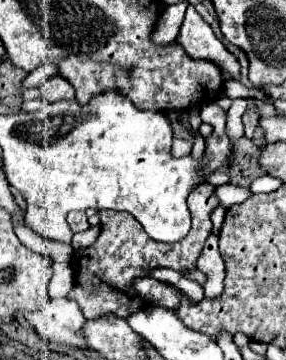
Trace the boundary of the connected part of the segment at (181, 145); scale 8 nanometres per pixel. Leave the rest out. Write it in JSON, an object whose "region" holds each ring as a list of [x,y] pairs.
{"region":[[[173,138],[173,156],[181,158],[191,154],[191,142],[189,140],[181,140],[181,138]]]}

